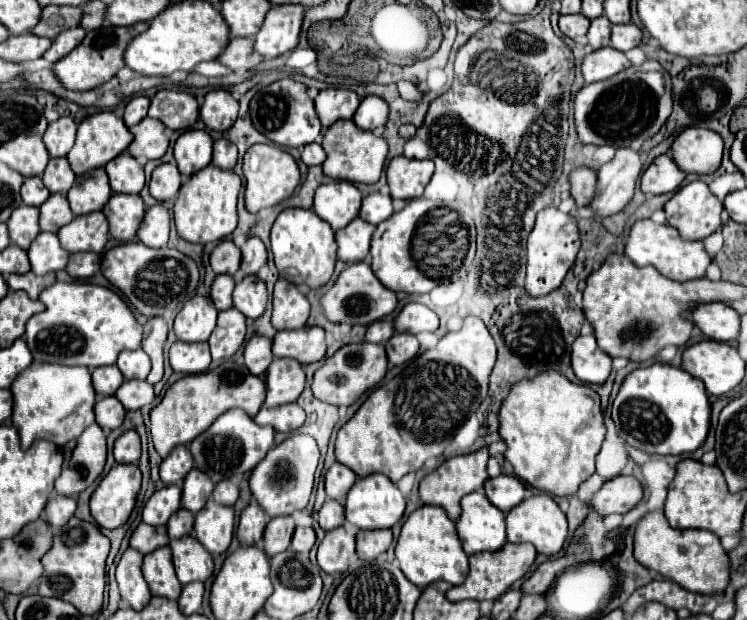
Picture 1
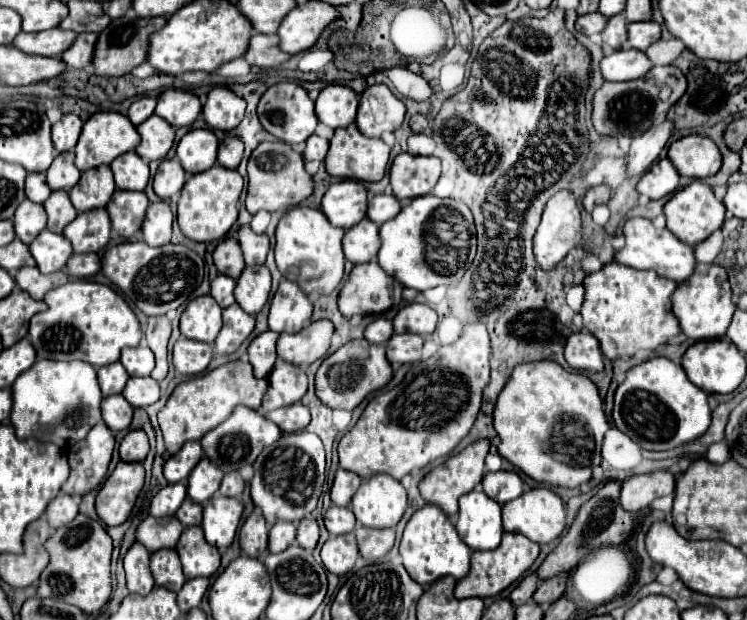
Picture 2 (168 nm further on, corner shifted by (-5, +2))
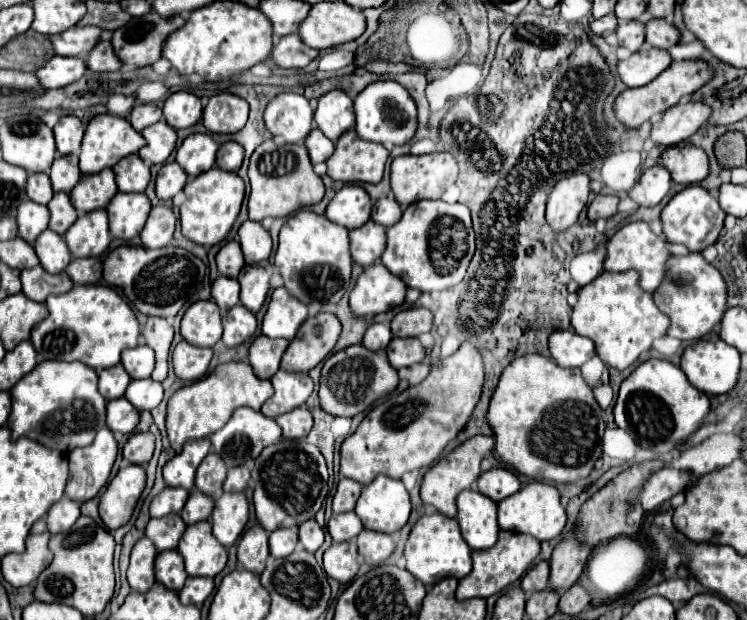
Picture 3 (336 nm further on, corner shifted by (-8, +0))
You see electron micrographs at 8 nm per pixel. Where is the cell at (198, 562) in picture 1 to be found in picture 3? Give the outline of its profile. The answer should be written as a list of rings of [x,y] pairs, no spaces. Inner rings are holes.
[[[208,521],[186,527],[178,551],[192,577],[216,577],[226,567],[226,549],[212,535]]]

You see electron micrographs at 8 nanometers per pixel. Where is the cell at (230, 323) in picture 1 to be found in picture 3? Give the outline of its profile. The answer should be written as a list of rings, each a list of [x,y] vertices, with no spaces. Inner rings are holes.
[[[236,305],[224,315],[222,325],[224,325],[222,341],[226,343],[226,347],[238,347],[254,335],[258,321],[252,311],[248,311],[242,305]]]

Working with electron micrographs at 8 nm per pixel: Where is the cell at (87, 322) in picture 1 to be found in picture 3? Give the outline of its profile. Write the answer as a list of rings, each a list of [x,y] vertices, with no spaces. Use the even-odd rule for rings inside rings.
[[[74,285],[64,295],[46,299],[50,315],[32,329],[32,345],[40,361],[82,361],[96,371],[120,363],[120,353],[138,345],[140,325],[128,303],[108,285]]]

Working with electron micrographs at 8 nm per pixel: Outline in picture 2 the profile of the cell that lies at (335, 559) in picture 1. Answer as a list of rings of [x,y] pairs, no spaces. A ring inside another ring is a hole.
[[[331,535],[325,545],[321,547],[321,559],[323,565],[327,567],[327,571],[335,573],[335,575],[345,575],[353,569],[355,561],[359,557],[357,551],[357,541],[355,535]]]

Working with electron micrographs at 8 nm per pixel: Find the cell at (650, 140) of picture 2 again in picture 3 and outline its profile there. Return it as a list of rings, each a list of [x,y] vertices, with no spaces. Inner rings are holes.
[[[682,101],[668,109],[660,121],[652,123],[650,139],[658,147],[672,147],[694,135],[710,117],[710,107],[704,103]]]

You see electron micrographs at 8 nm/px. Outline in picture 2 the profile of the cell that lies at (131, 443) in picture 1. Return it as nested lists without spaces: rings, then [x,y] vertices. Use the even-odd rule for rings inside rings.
[[[143,429],[129,431],[119,445],[119,453],[123,461],[143,461],[149,453],[149,441],[145,431]]]

